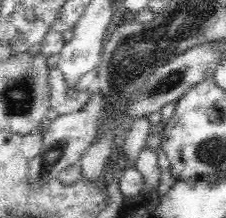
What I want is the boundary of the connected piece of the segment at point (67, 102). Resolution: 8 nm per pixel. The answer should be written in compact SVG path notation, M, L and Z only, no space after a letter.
M54 63L50 65L50 73L48 73L48 89L50 89L50 117L42 121L42 133L46 133L46 129L50 127L52 115L82 111L88 107L92 95L92 87L88 91L76 91L76 87L70 89L68 83L64 81L64 75Z

